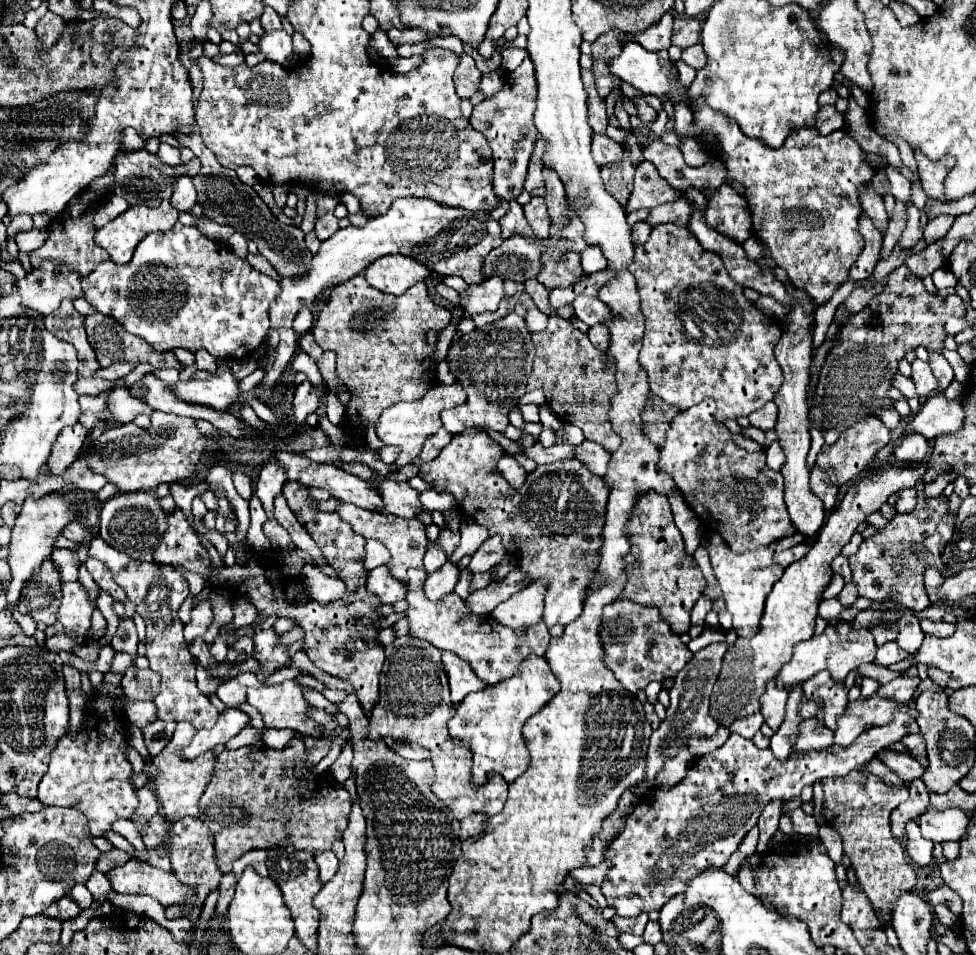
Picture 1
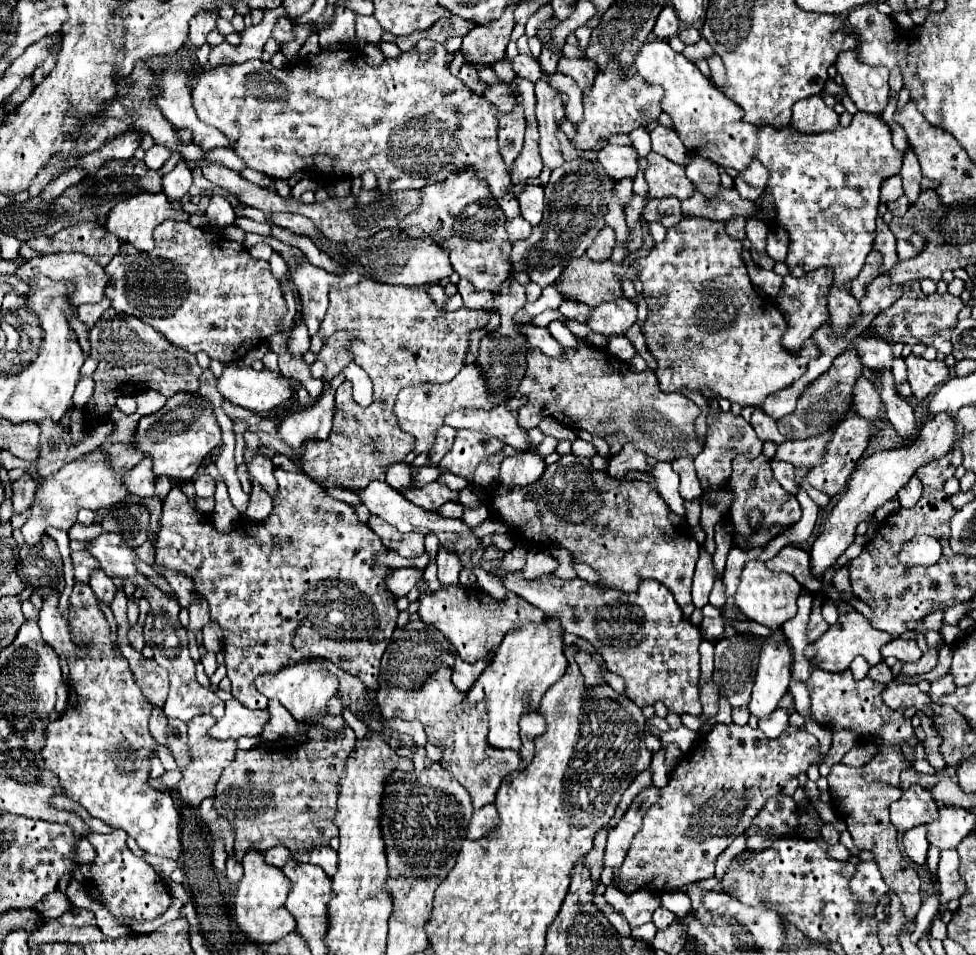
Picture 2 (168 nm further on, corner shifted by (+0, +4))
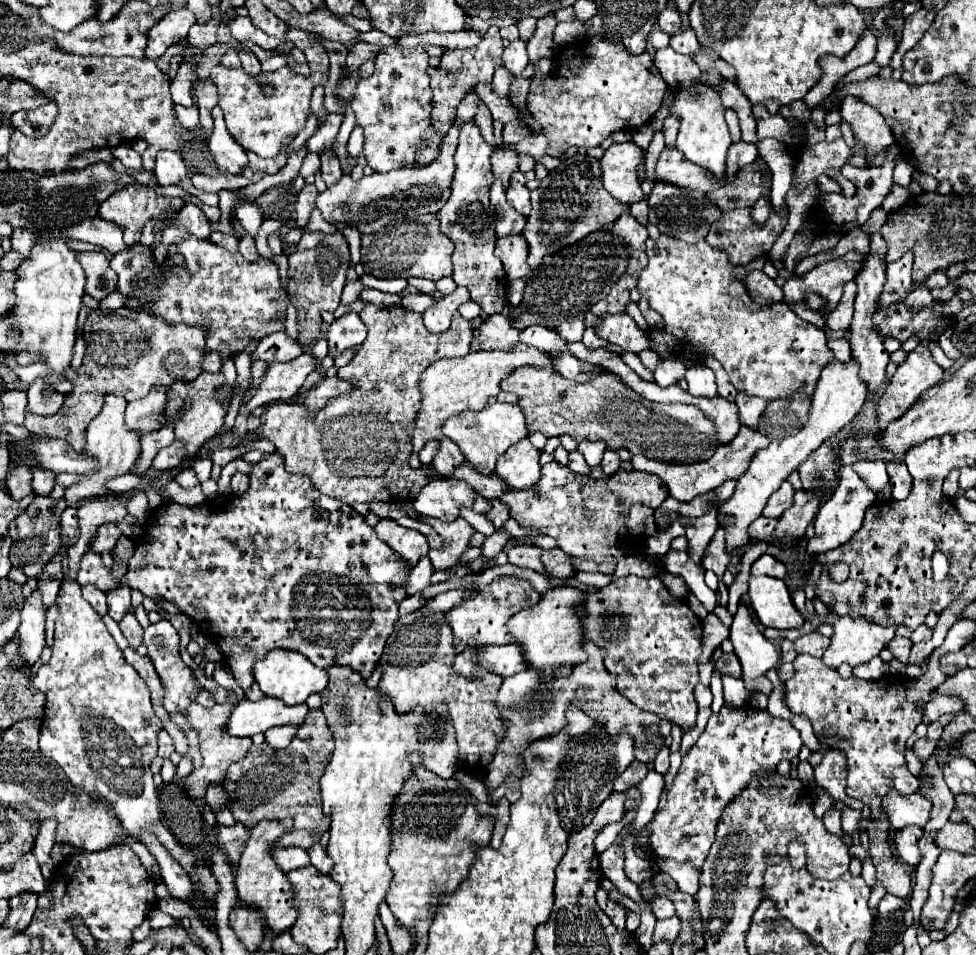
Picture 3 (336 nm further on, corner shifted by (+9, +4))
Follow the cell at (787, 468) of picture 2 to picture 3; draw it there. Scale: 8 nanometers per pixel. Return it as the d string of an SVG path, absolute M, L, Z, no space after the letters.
M784 481L780 485L780 489L776 493L772 493L772 497L768 499L766 507L764 507L764 517L782 517L782 513L794 503L794 489L788 481Z

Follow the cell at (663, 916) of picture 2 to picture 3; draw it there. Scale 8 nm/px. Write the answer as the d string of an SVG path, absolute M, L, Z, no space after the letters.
M656 897L652 903L652 911L656 915L656 919L666 919L674 915L674 905L668 897Z

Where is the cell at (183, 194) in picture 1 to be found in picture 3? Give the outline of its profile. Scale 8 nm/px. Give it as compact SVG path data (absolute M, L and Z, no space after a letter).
M160 151L156 155L154 175L156 175L158 183L162 187L166 187L166 185L176 185L182 177L186 177L188 169L186 169L184 159L178 153L174 153L174 151Z

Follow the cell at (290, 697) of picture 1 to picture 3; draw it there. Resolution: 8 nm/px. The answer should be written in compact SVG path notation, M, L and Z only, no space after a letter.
M274 649L270 651L262 661L254 665L254 679L260 685L260 691L268 697L278 697L286 701L288 705L304 703L308 695L322 693L328 685L328 673L326 669L320 669L312 665L302 653L298 651L286 651L286 649Z

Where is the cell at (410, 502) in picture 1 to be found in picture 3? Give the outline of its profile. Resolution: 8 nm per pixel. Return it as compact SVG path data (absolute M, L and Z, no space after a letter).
M438 479L430 481L416 501L414 509L424 517L436 517L440 521L454 521L460 517L460 509L472 509L478 493L458 479Z

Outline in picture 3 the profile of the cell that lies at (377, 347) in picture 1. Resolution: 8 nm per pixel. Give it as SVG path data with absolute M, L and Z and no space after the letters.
M372 303L362 309L360 317L368 327L368 337L354 359L342 371L338 371L338 375L358 379L358 391L350 391L350 395L340 399L336 397L312 419L308 417L308 411L304 411L304 407L298 403L272 403L264 413L264 425L260 427L260 431L276 445L276 451L284 455L286 469L290 473L306 473L314 481L314 487L328 497L334 497L348 505L370 501L410 503L428 483L426 471L414 471L408 465L412 453L412 437L410 429L406 427L414 425L420 409L420 375L430 363L438 359L464 357L466 353L470 353L472 323L456 312L448 331L430 333L422 323L420 313L406 311L404 307L376 307Z

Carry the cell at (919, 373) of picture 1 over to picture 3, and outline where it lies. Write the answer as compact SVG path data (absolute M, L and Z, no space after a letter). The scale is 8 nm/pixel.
M928 349L908 353L908 359L902 365L898 365L898 371L890 377L888 385L884 387L882 399L876 399L876 417L878 417L880 433L886 431L890 421L902 417L902 413L906 413L928 387L934 387L936 383L940 383L942 377L944 377L944 369L938 363L934 363L934 359L932 359Z

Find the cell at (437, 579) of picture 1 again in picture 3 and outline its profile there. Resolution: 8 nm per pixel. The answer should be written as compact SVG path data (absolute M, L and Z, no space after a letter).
M462 517L452 521L452 523L444 523L444 521L434 521L434 519L424 519L428 525L434 527L434 531L442 537L444 545L440 549L432 549L428 553L432 565L436 571L446 571L448 567L456 565L456 561L460 559L460 555L464 553L464 549L468 547L470 537L474 535L474 527L464 521Z

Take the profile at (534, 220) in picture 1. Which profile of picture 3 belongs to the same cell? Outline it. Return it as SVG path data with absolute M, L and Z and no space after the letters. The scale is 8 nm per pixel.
M512 181L510 187L506 189L506 201L522 215L526 215L526 217L530 215L530 191L526 189L526 185Z

